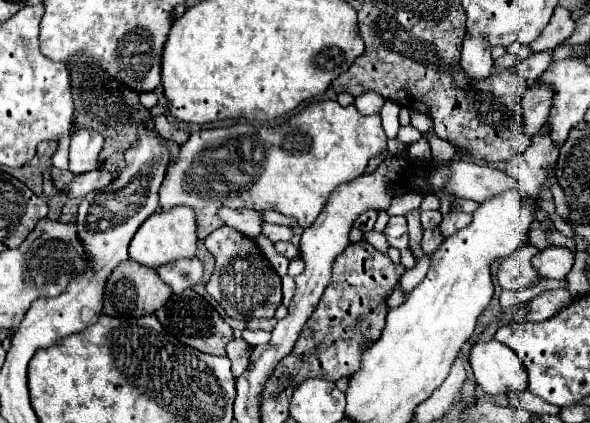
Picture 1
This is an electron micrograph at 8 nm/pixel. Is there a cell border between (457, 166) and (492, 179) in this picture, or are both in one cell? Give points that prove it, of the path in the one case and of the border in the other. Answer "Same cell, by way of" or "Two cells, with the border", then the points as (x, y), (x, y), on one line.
Same cell, by way of (479, 181)

